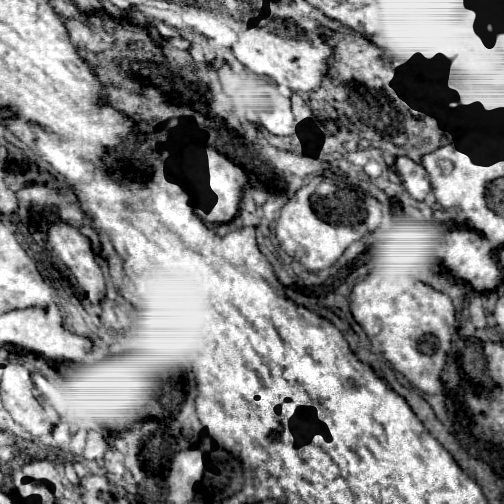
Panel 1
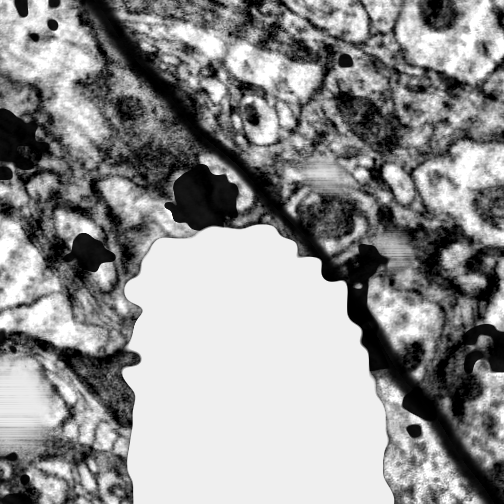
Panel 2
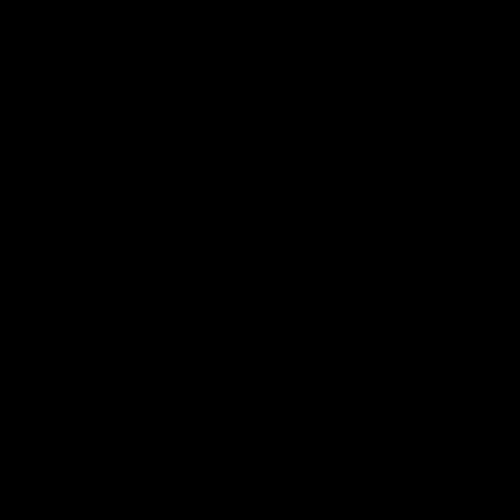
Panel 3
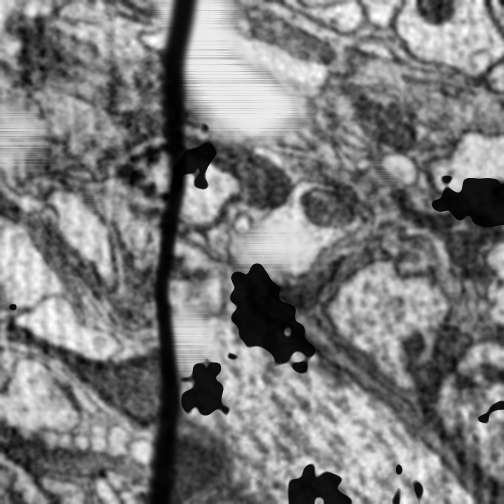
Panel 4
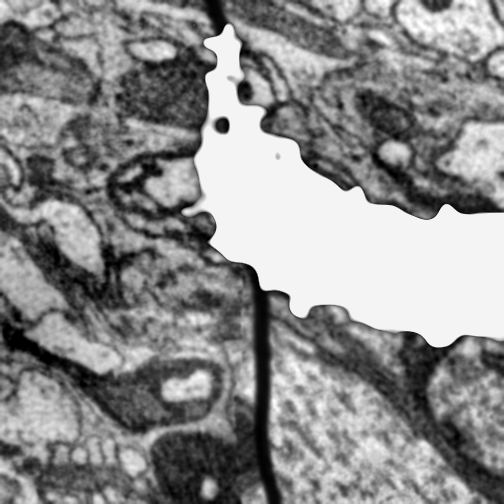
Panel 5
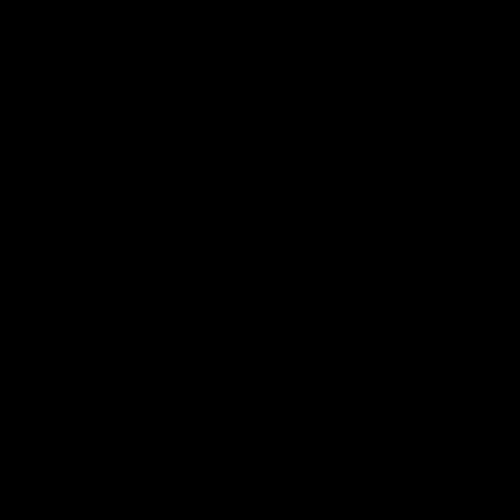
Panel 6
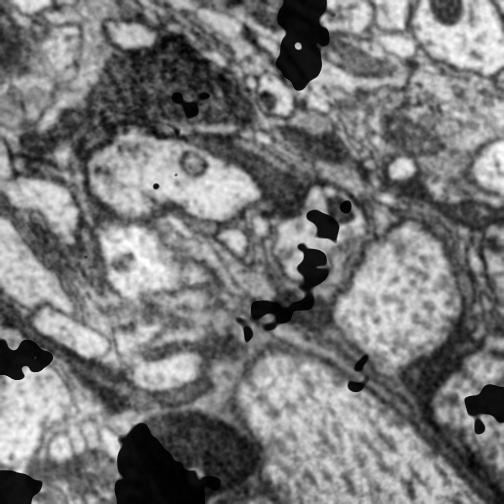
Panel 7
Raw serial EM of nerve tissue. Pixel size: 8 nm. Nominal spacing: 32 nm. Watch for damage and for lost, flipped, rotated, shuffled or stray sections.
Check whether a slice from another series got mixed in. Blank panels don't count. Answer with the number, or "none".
none

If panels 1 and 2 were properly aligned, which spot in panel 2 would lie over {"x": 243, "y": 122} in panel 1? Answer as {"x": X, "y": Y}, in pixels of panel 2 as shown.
{"x": 227, "y": 134}

